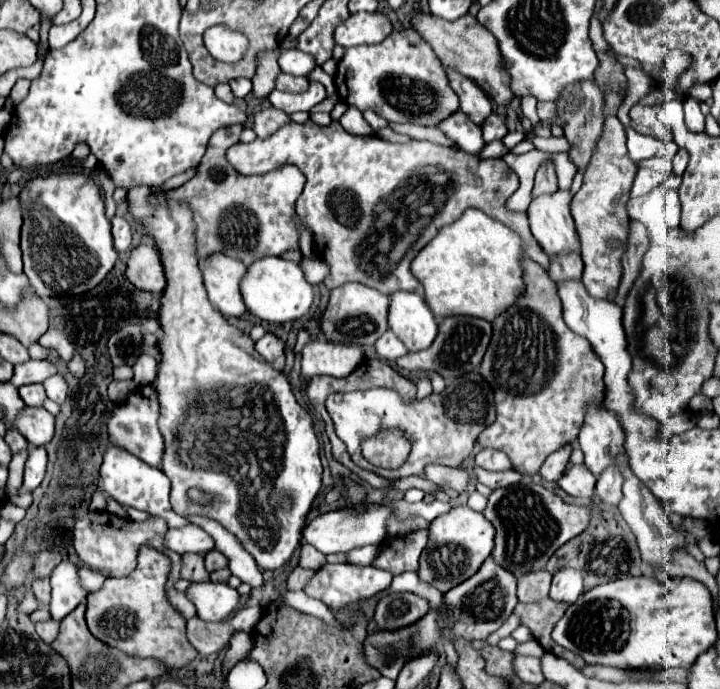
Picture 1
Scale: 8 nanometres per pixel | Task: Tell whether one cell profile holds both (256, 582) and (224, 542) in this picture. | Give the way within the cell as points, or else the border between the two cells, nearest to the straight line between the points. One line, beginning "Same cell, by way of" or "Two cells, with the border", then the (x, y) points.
Same cell, by way of (245, 561)

